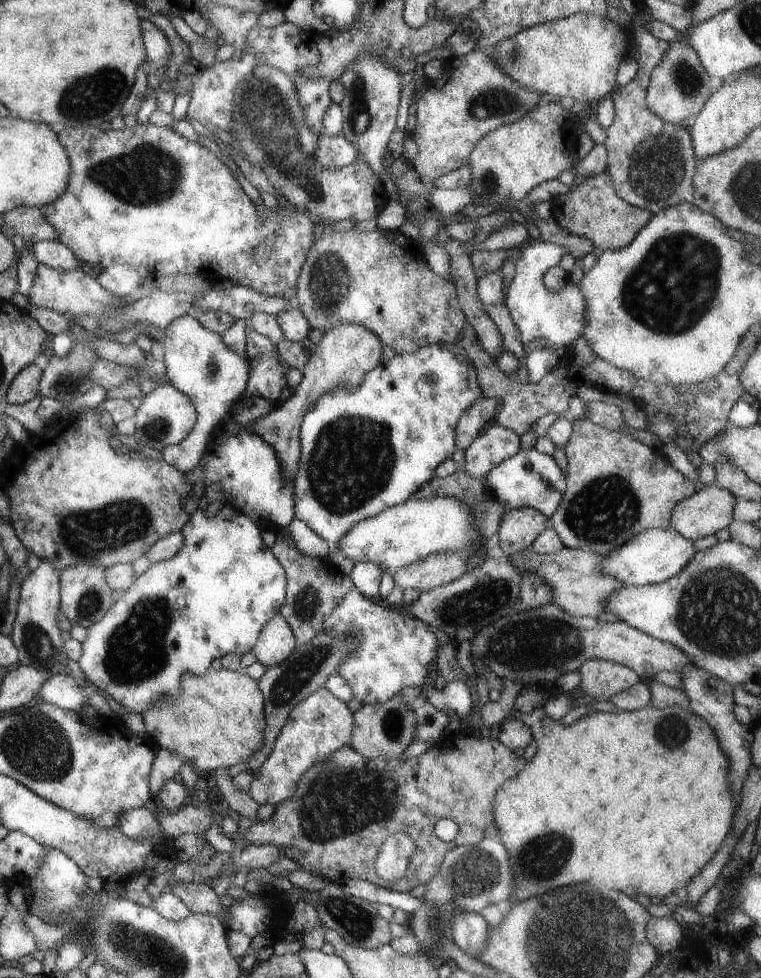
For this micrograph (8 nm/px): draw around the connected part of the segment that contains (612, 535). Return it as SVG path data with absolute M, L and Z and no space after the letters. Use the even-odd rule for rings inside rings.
M586 419L573 420L571 436L563 449L567 457L564 492L555 513L548 520L549 527L564 547L582 549L605 557L642 531L651 528L668 529L668 519L675 504L696 492L695 486L674 470L658 450L644 446L631 434L625 435L617 429L608 430Z

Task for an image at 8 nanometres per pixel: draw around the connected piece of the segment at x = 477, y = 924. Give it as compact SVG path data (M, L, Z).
M455 912L450 919L452 941L460 950L471 957L478 955L483 947L488 924L479 913Z

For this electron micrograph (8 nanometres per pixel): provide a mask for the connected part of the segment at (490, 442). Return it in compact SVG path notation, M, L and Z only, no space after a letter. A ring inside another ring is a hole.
M496 423L491 424L483 428L464 451L465 462L460 468L470 478L485 477L497 464L515 455L519 450L519 435Z

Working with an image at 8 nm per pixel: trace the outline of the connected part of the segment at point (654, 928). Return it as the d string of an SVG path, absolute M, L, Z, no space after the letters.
M650 916L644 929L646 942L658 953L659 957L677 949L683 942L679 924L670 916L654 918Z

